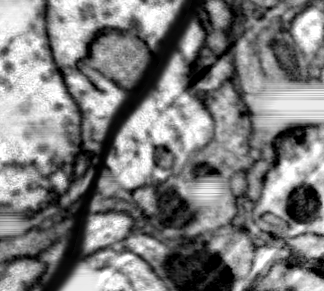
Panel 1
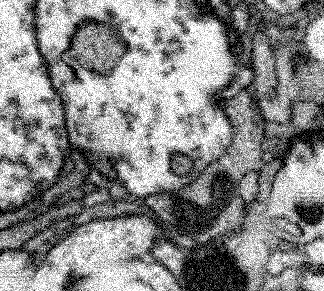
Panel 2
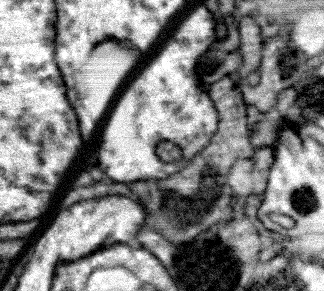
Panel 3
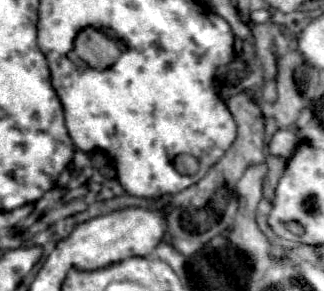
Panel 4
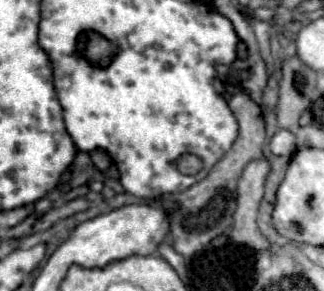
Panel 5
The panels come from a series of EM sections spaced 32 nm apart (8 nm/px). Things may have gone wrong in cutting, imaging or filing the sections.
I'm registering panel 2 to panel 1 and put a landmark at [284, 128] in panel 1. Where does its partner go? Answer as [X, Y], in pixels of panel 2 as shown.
[293, 132]

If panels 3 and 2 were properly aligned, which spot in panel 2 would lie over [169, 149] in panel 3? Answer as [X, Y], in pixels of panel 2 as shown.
[184, 161]

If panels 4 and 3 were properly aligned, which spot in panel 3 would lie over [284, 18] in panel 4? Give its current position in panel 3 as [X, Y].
[273, 9]

